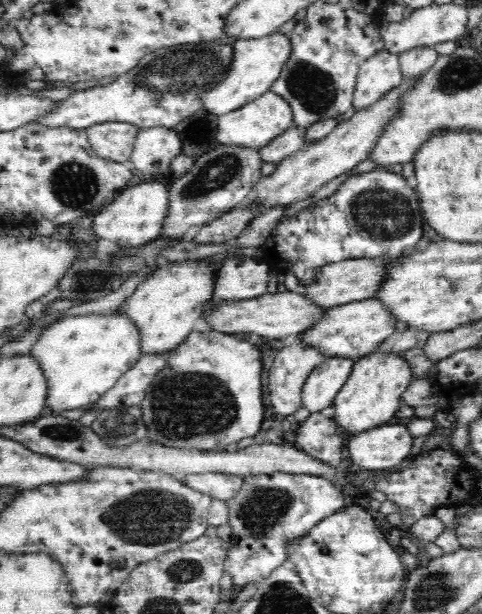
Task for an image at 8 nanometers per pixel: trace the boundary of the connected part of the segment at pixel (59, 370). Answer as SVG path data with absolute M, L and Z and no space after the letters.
M115 310L105 316L87 314L55 321L39 335L30 355L37 360L47 381L46 412L59 415L97 402L142 354L138 328Z

